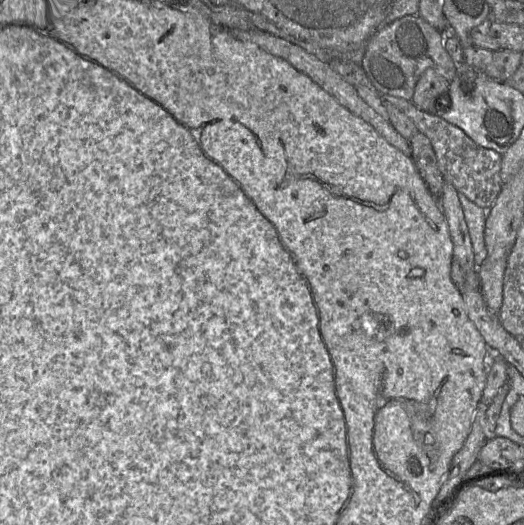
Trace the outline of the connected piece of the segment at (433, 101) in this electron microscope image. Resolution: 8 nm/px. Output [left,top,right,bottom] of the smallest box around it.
[411,68,450,112]

